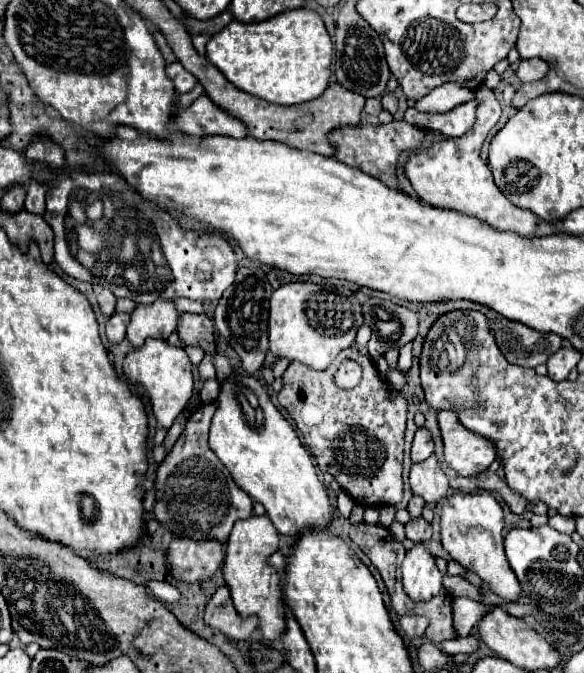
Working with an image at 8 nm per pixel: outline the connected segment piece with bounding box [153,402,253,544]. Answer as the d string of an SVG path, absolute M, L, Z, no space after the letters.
M215 402L197 408L187 420L183 434L179 436L171 452L159 464L155 480L157 502L153 514L159 524L171 530L175 536L193 538L195 542L217 540L225 544L235 522L245 520L253 514L253 500L249 498L249 494L245 494L245 490L237 488L229 470L207 444L215 408Z

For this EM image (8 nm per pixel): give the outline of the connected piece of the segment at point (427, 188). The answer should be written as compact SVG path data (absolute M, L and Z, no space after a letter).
M481 86L477 90L477 122L475 126L461 138L449 138L447 142L439 142L431 146L429 150L417 152L411 156L405 164L405 174L411 180L413 188L417 190L419 198L425 200L431 206L453 210L459 214L469 214L475 218L481 218L495 230L505 232L517 232L519 236L533 238L537 236L537 216L529 210L513 206L495 186L489 166L481 160L481 144L487 138L489 130L495 126L495 122L501 116L499 102L487 86Z

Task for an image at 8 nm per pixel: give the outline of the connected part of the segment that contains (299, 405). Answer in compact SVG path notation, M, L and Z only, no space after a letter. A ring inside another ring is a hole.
M355 344L345 348L323 372L315 372L301 362L291 362L283 374L283 390L277 396L279 404L301 430L319 470L329 472L355 504L363 508L383 508L401 502L407 402L403 396L395 400L387 398L387 382L377 374L373 360L363 356ZM345 358L357 360L363 368L363 380L353 390L339 390L333 384L333 374Z

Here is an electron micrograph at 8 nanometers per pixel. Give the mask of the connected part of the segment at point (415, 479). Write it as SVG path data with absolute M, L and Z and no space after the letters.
M429 456L427 460L413 464L411 474L409 474L409 484L415 496L421 496L427 504L437 504L441 502L447 492L449 484L441 468L437 466L437 458Z

